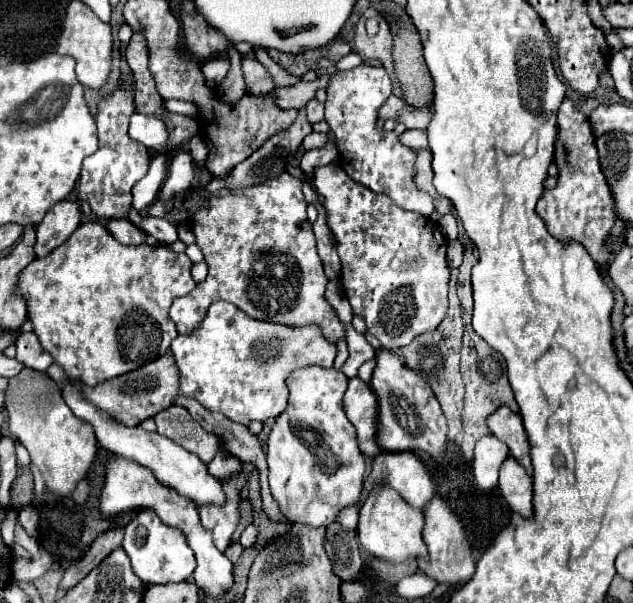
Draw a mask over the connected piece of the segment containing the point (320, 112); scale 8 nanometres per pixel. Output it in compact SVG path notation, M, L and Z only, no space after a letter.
M316 98L306 106L306 116L310 124L316 124L320 120L324 120L324 104L320 104Z

